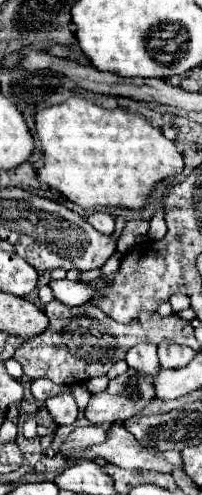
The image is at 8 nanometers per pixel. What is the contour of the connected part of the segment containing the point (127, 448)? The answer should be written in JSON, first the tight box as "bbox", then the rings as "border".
{"bbox":[70,426,182,474],"border":[[[114,426],[106,440],[98,446],[88,448],[82,456],[70,458],[70,462],[78,460],[96,460],[104,458],[104,462],[116,464],[128,470],[156,470],[172,474],[174,468],[182,468],[182,454],[168,450],[160,452],[154,448],[144,448],[124,426]]]}

